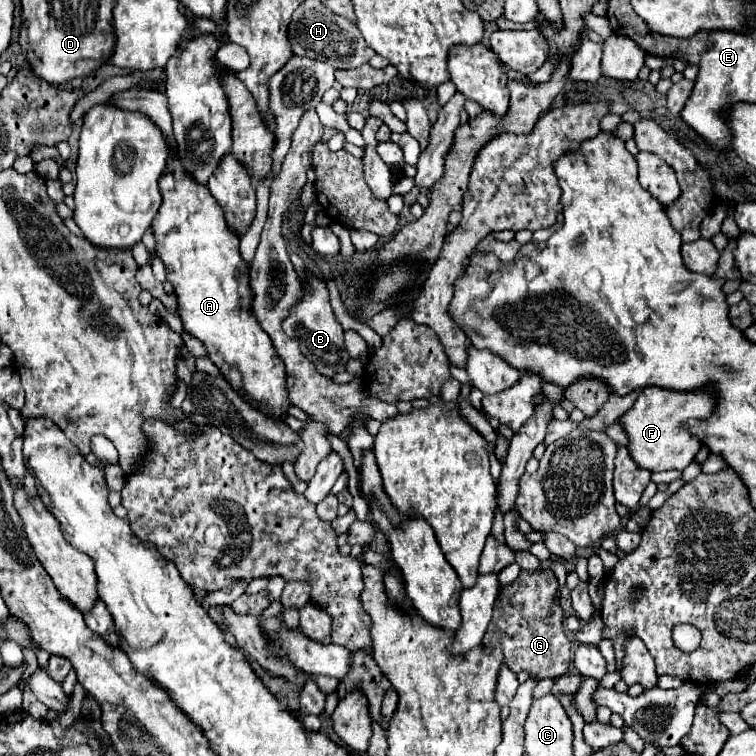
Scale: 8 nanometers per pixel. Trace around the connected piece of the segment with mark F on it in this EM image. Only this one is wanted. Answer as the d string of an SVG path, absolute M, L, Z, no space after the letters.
M704 385L692 391L674 391L664 387L646 387L636 399L634 407L620 417L620 425L630 437L630 455L632 459L650 471L668 471L668 469L686 469L696 453L700 451L700 441L688 431L686 423L690 419L708 419L716 411L716 391L714 387Z

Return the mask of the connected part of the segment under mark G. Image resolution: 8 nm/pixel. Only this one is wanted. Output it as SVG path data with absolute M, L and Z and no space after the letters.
M542 565L536 571L520 571L518 579L506 587L502 587L496 603L494 603L494 613L492 613L492 621L486 629L484 641L490 641L492 647L500 647L504 649L504 663L514 671L526 671L532 673L538 681L545 678L556 678L562 676L568 671L570 665L570 641L566 639L564 633L564 611L556 601L556 589L558 589L558 581L554 577L554 573Z

